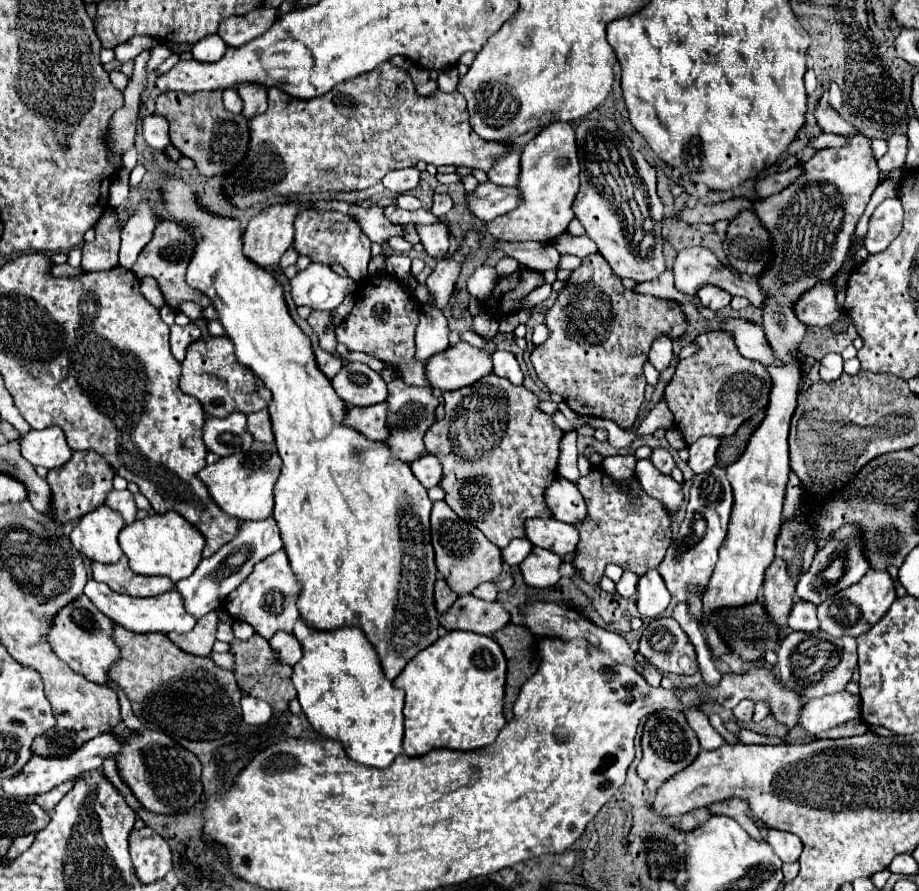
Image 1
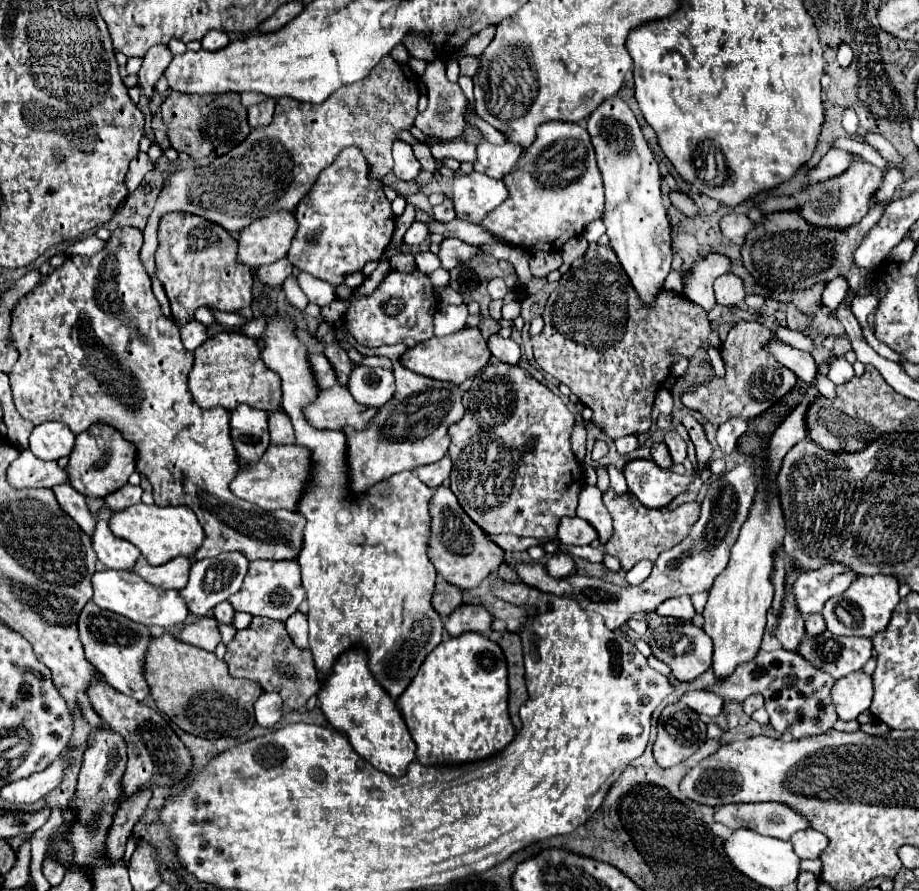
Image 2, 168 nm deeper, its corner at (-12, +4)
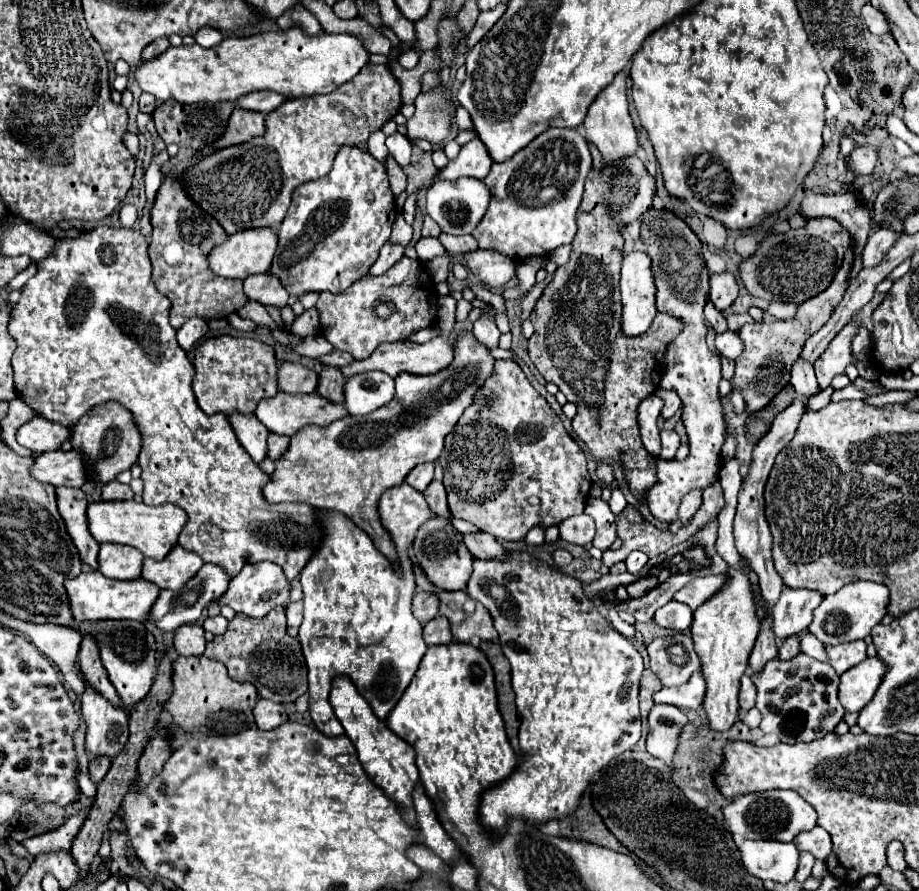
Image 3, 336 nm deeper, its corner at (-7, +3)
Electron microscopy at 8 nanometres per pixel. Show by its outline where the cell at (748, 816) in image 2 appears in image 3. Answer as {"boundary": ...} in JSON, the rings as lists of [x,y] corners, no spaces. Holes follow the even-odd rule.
{"boundary":[[[764,790],[742,794],[724,808],[724,816],[728,830],[748,840],[792,842],[796,834],[808,832],[816,826],[816,810],[794,790]]]}

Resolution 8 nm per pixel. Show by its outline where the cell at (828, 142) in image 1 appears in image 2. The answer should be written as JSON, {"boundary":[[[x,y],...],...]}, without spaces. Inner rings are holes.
{"boundary":[[[863,133],[863,141],[867,143],[867,145],[871,145],[881,157],[885,157],[891,165],[901,165],[901,157],[899,157],[899,153],[897,153],[897,149],[885,139],[885,137],[881,137],[881,135],[877,135],[877,133]]]}

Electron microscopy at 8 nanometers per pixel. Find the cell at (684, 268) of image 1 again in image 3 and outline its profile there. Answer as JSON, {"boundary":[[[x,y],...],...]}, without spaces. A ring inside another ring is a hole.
{"boundary":[[[709,298],[706,306],[704,307],[704,316],[709,326],[714,328],[718,334],[722,334],[722,332],[726,332],[726,330],[728,330],[728,325],[724,316],[714,308]]]}

